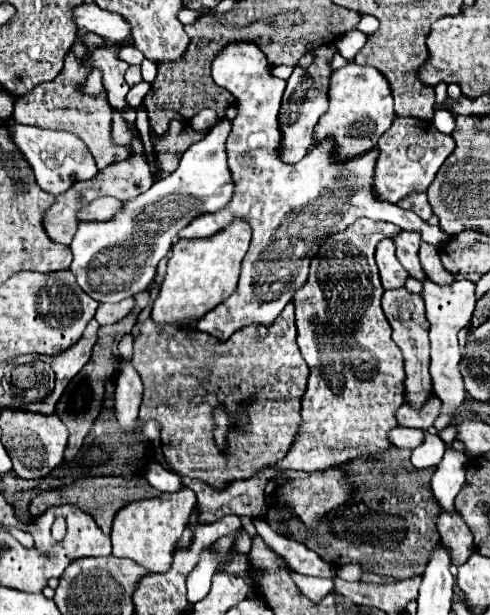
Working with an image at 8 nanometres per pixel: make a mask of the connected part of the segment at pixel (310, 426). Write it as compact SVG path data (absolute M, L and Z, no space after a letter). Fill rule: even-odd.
M359 219L343 233L331 235L311 261L307 283L295 293L295 319L297 319L297 343L307 361L311 375L303 395L303 425L291 451L283 461L265 469L263 473L241 479L223 491L215 491L199 479L183 477L183 485L197 495L197 509L201 523L213 523L227 513L235 515L265 515L267 505L263 489L269 477L277 471L319 471L339 467L349 459L361 455L385 453L393 445L389 443L389 431L397 427L393 413L403 403L403 359L401 351L391 339L389 321L381 311L383 285L375 265L375 245L383 237L393 238L401 227L393 223L381 223L371 219ZM363 349L371 353L371 371L351 365L351 351Z

